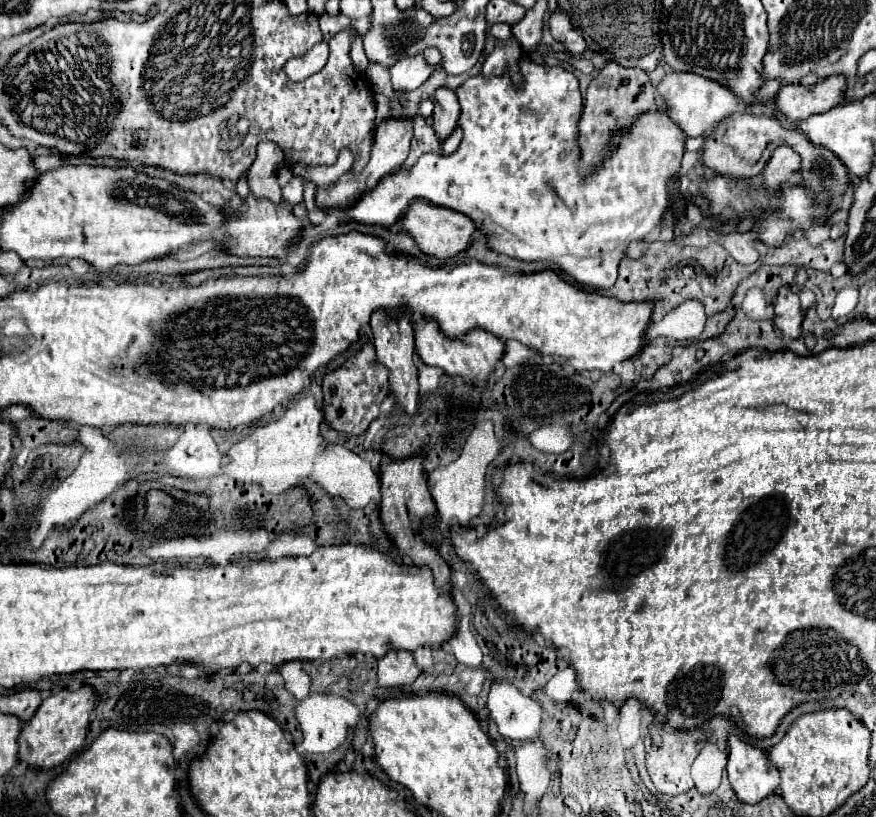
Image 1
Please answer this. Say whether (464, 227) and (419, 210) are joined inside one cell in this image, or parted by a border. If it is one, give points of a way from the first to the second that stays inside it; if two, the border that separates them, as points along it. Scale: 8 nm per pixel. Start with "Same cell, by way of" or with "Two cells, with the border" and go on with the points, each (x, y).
Same cell, by way of (467, 224)

